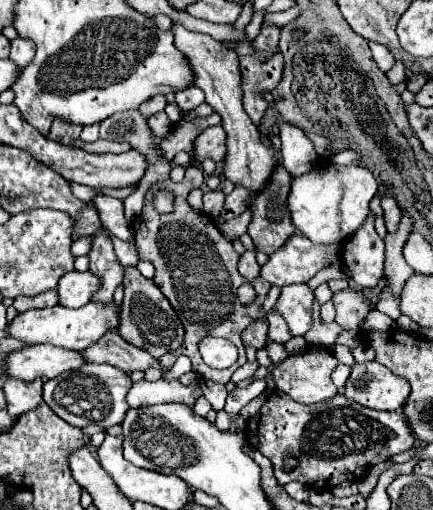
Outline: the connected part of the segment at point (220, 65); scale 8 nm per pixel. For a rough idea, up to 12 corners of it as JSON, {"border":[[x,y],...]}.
{"border":[[172,26],[194,84],[228,134],[224,176],[254,198],[278,154],[242,108],[240,62],[218,40]]}

